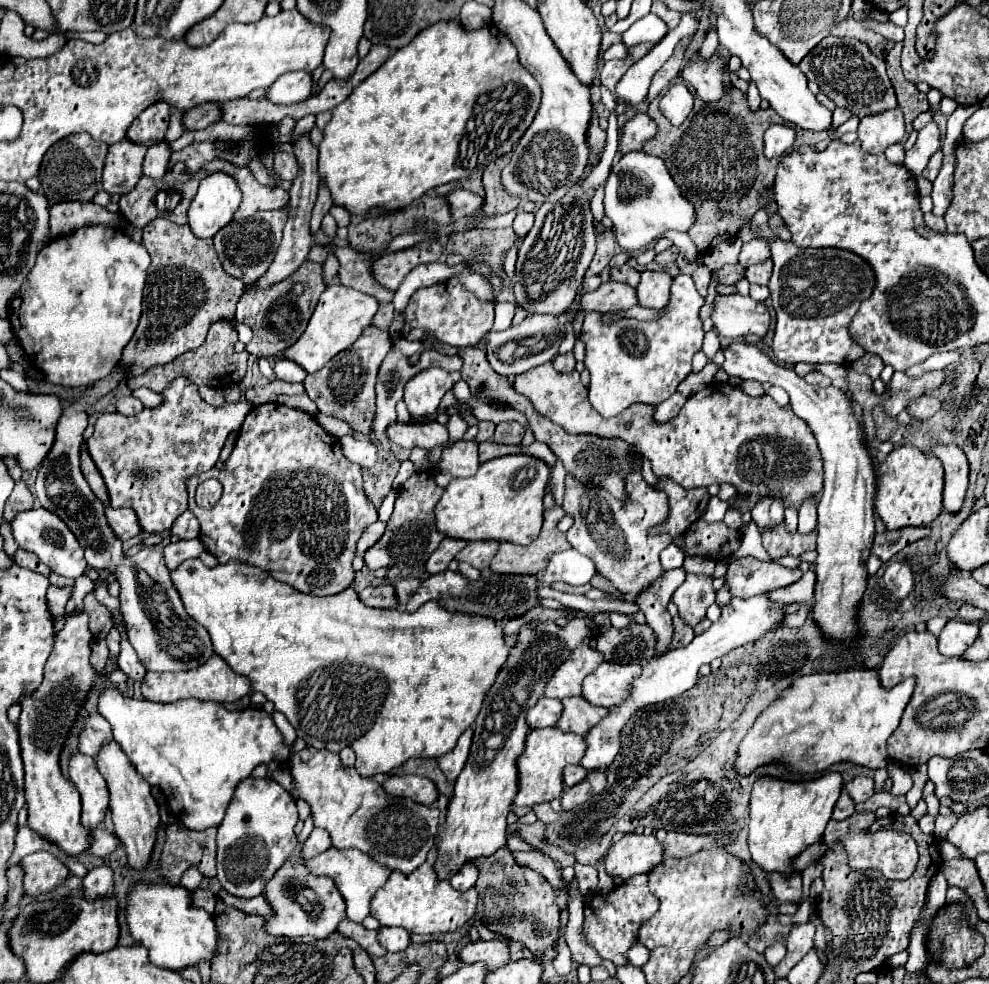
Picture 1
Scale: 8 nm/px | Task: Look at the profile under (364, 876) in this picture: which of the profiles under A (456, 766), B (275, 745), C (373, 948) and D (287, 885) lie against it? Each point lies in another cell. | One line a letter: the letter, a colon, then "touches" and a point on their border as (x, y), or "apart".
A: apart
B: apart
C: touches (353, 921)
D: touches (331, 880)

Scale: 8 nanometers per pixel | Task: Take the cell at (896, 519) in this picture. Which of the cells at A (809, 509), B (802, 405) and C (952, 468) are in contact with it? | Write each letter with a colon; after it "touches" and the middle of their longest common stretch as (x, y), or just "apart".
A: apart
B: touches (874, 500)
C: touches (943, 477)

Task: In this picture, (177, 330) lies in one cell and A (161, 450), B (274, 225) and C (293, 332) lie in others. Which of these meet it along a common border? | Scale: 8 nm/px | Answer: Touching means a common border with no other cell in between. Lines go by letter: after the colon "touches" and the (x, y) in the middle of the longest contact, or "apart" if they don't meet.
A: apart
B: touches (223, 267)
C: touches (237, 303)

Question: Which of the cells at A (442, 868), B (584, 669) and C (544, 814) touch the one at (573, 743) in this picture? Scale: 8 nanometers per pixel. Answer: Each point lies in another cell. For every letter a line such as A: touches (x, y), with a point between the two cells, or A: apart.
A: touches (517, 765)
B: apart
C: touches (540, 802)

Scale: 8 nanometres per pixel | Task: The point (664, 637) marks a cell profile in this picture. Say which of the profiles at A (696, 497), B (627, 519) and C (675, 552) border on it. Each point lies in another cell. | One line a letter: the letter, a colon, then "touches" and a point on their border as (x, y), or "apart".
A: apart
B: touches (649, 587)
C: touches (673, 568)

